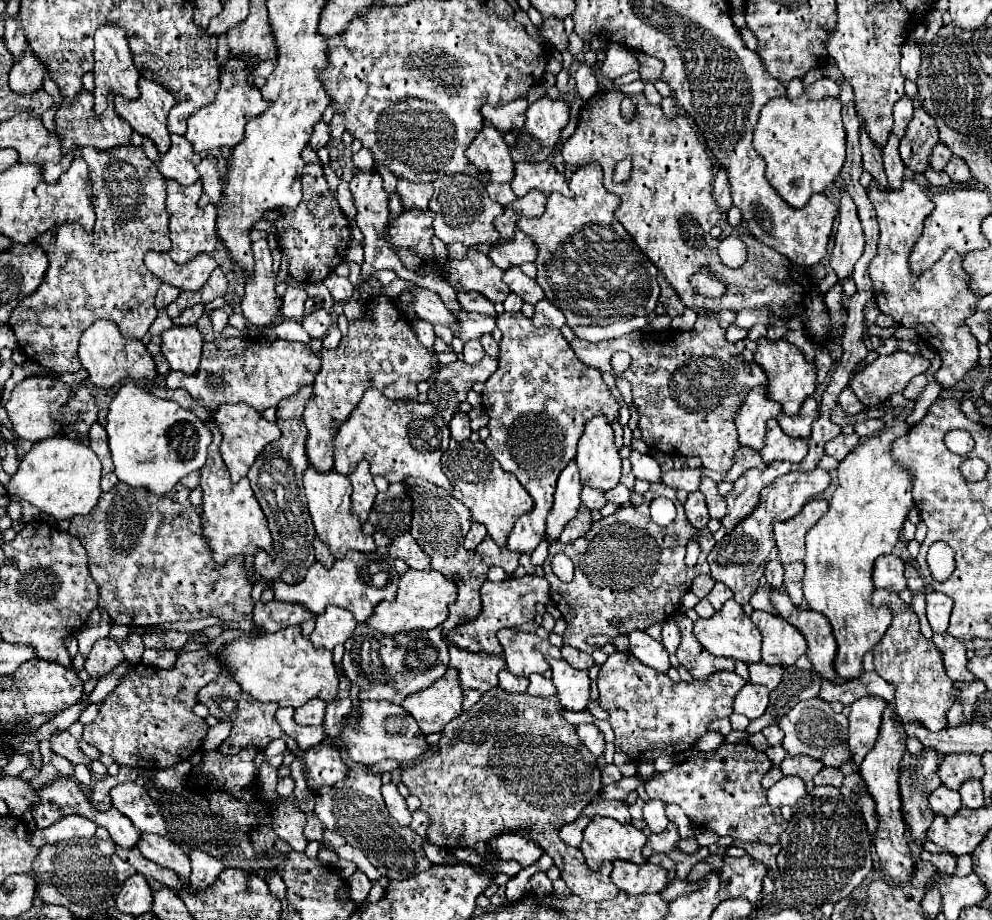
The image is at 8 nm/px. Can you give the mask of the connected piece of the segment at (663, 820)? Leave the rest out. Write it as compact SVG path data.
M646 801L644 805L644 821L648 823L650 831L664 831L664 827L668 825L668 817L664 813L666 805L662 801Z

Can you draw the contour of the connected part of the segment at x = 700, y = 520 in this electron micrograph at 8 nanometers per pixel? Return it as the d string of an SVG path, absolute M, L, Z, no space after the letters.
M700 491L688 495L688 501L684 503L684 509L686 509L686 517L688 517L692 527L696 527L696 529L704 529L706 527L710 515L708 515L708 509L706 509L704 495Z

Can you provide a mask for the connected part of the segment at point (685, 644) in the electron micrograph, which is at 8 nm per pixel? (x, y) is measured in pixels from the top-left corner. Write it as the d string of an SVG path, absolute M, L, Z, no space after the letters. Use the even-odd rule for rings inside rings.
M676 611L672 619L676 621L676 625L682 633L682 643L676 651L676 657L690 671L690 675L694 679L706 679L710 673L716 673L716 671L722 671L722 669L728 669L728 671L734 669L734 659L714 657L698 643L698 639L694 639L692 621L686 617L686 613Z

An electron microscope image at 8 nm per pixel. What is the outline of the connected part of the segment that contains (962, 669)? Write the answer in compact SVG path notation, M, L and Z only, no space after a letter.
M934 633L934 645L944 653L944 667L950 679L972 683L976 677L966 669L966 647L948 633Z

